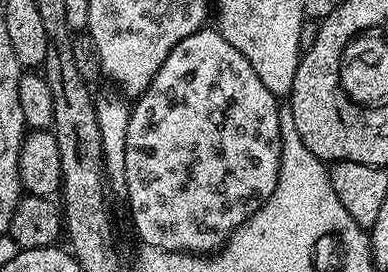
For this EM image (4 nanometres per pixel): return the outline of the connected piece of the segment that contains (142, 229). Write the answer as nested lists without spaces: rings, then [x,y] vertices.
[[[204,27],[197,30],[189,39],[181,39],[173,51],[169,51],[169,59],[161,63],[161,71],[153,75],[153,83],[130,106],[128,119],[128,135],[125,142],[125,183],[127,194],[125,202],[131,208],[131,221],[135,224],[135,233],[143,245],[151,245],[155,249],[164,249],[170,253],[189,253],[192,255],[211,255],[226,245],[232,233],[243,225],[261,206],[267,202],[269,195],[277,187],[277,175],[281,167],[281,131],[279,130],[280,102],[257,79],[257,71],[249,67],[249,59],[233,47],[221,36],[218,28]]]

